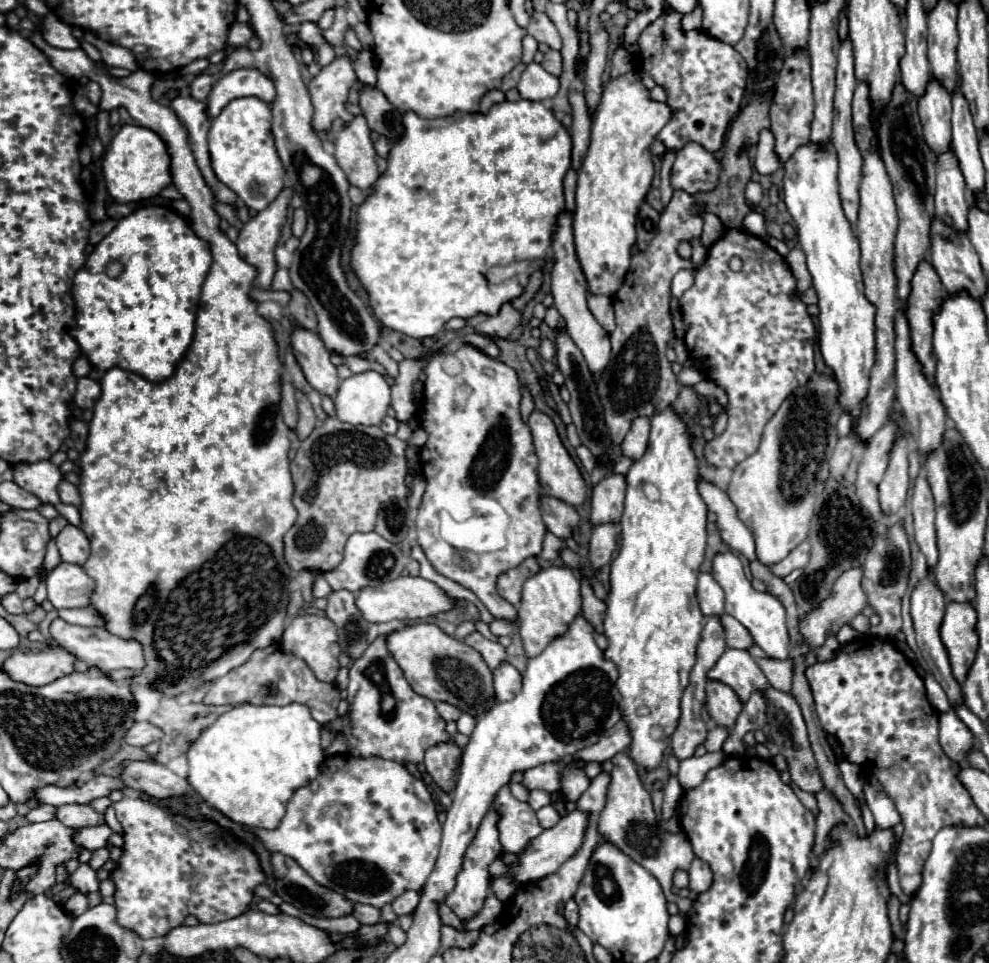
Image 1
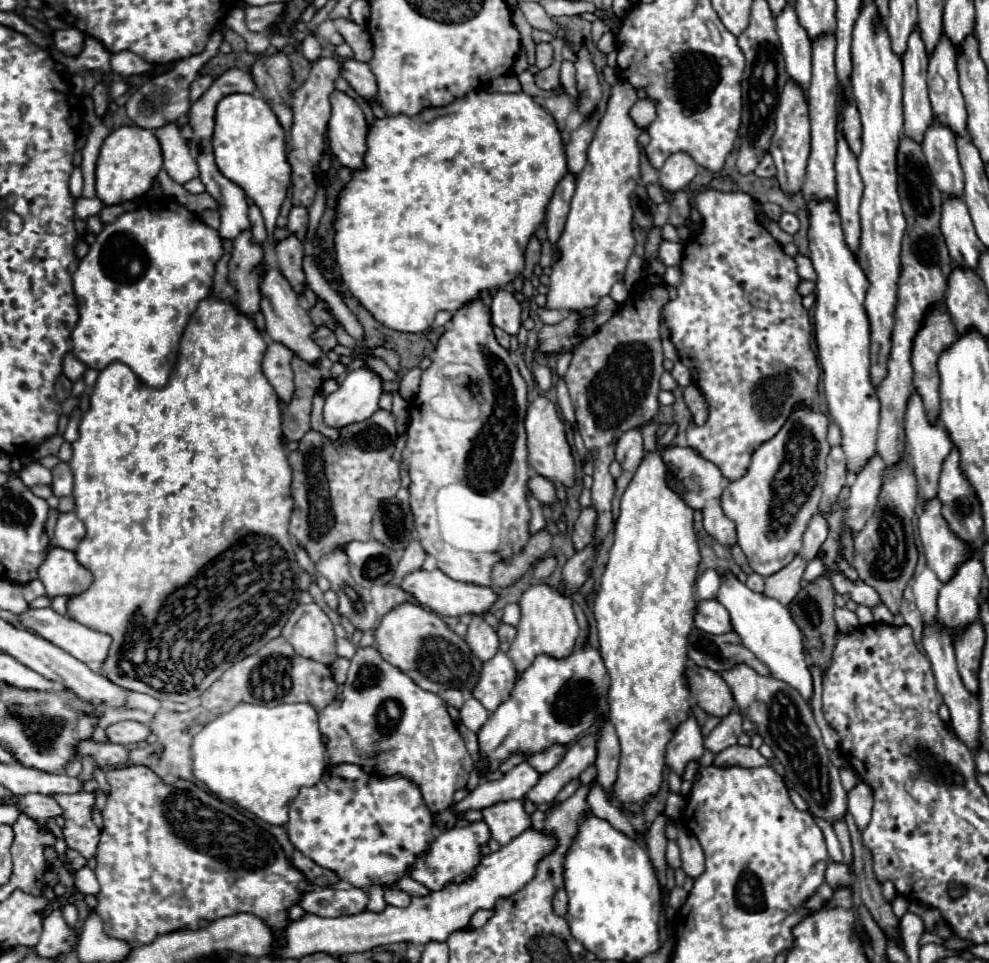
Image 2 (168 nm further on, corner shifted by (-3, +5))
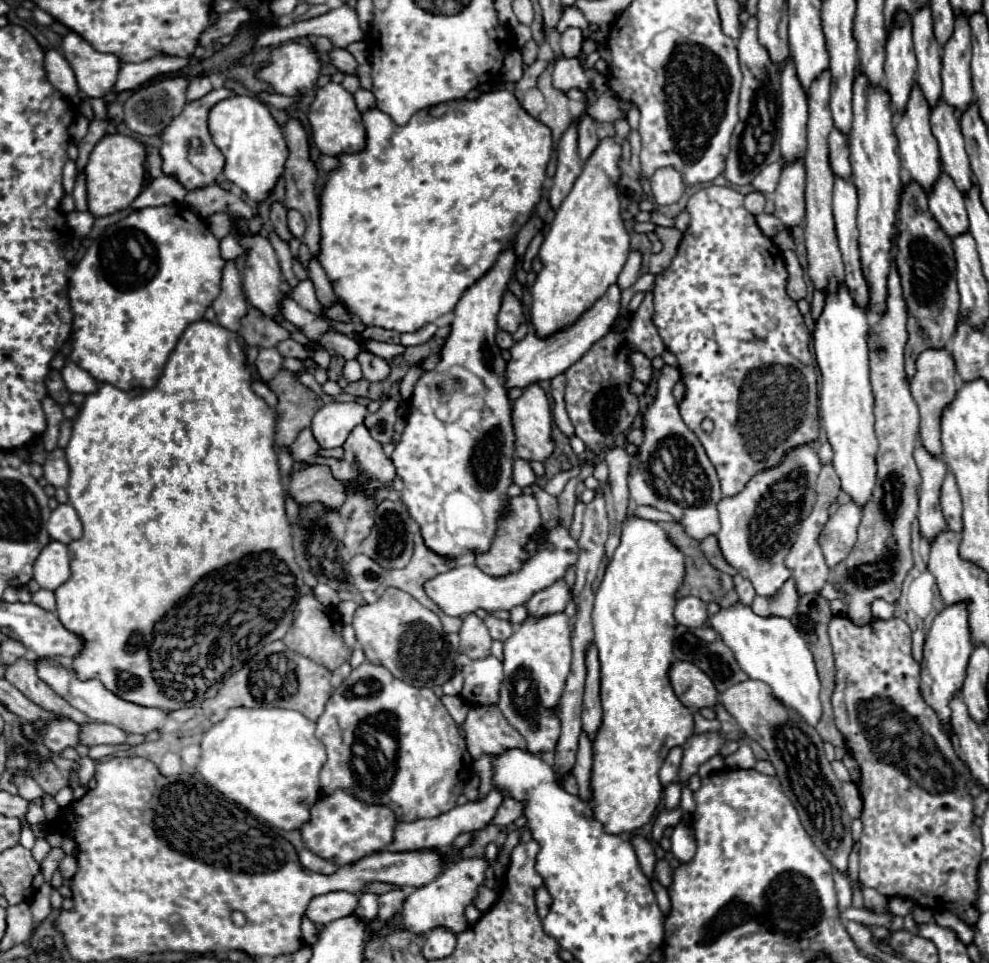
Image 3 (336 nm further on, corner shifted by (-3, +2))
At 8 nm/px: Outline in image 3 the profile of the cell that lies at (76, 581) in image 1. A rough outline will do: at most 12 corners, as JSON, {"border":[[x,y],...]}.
{"border":[[50,541],[34,563],[34,579],[56,591],[70,579],[68,547]]}

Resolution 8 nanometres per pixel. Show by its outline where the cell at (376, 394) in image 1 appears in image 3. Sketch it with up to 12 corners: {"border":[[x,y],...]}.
{"border":[[358,401],[326,403],[312,419],[322,449],[340,447],[364,421]]}

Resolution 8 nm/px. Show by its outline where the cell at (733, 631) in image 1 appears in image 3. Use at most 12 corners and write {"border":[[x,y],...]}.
{"border":[[682,597],[674,617],[686,627],[708,627],[706,603]]}

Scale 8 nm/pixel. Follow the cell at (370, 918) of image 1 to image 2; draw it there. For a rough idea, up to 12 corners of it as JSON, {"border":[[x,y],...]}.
{"border":[[314,888],[300,906],[316,916],[342,916],[366,910],[360,888]]}

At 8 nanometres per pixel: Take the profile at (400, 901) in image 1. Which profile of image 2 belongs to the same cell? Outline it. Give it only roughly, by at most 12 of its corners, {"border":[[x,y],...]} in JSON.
{"border":[[402,890],[384,892],[384,900],[390,906],[410,904],[410,894]]}

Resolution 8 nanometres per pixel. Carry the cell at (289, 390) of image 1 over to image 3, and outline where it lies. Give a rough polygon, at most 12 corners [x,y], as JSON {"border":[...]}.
{"border":[[276,347],[260,349],[256,369],[270,383],[282,369],[284,357]]}

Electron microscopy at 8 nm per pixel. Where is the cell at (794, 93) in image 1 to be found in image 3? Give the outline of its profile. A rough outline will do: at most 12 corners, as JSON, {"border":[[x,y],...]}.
{"border":[[802,157],[782,165],[774,215],[788,227],[804,221]]}

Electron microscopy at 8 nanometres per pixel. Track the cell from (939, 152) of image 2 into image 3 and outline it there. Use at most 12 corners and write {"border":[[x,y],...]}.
{"border":[[946,171],[932,185],[930,211],[948,237],[968,231],[964,193]]}

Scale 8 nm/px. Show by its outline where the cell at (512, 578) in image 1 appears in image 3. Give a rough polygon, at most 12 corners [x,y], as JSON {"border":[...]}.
{"border":[[532,495],[512,497],[498,539],[476,565],[486,575],[520,571],[542,525]]}

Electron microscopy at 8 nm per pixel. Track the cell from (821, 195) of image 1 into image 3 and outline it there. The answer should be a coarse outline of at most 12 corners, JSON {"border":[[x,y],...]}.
{"border":[[846,283],[814,327],[834,469],[864,505],[876,483],[868,321]]}

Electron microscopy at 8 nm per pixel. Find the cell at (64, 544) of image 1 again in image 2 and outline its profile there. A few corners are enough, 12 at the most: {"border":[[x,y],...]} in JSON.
{"border":[[62,512],[54,544],[76,550],[86,528],[74,512]]}

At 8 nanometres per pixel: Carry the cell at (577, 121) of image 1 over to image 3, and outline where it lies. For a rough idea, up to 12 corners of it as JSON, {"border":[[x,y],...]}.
{"border":[[582,29],[562,33],[562,57],[574,59],[582,49]]}

